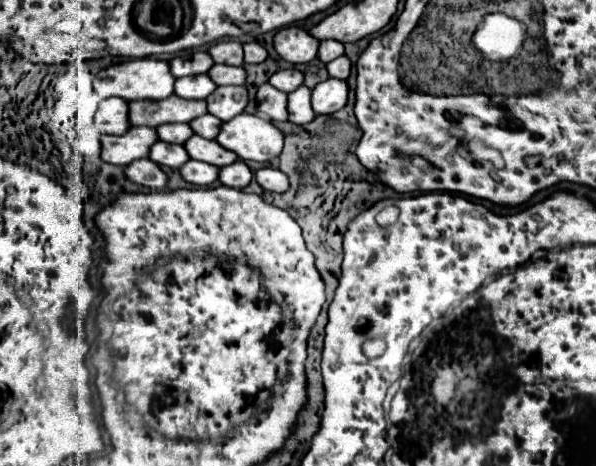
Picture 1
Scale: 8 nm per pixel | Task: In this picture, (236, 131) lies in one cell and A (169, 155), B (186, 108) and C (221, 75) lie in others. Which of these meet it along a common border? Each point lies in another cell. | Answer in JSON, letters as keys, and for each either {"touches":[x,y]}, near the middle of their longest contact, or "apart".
{"A":"apart","B":"apart","C":"apart"}

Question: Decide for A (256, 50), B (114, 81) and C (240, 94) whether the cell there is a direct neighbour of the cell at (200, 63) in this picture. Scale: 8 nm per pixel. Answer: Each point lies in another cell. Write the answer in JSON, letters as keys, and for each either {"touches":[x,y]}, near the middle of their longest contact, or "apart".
{"A":"apart","B":{"touches":[170,70]},"C":"apart"}

